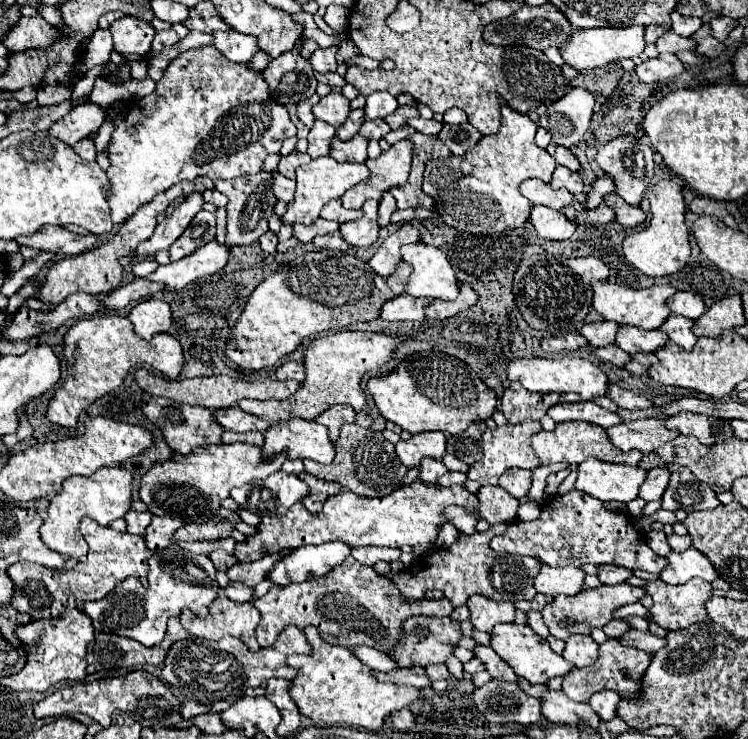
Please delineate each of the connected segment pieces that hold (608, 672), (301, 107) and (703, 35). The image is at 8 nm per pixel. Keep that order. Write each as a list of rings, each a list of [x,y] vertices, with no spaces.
[[[608,638],[604,644],[600,644],[600,656],[592,666],[574,668],[568,676],[564,676],[562,692],[566,692],[566,696],[574,702],[588,702],[588,698],[600,690],[612,690],[618,692],[620,698],[636,700],[640,698],[638,682],[644,676],[648,662],[652,662],[652,652],[642,652],[632,646],[622,646],[616,638]]]
[[[314,94],[312,98],[308,98],[308,100],[304,100],[304,102],[298,104],[298,118],[300,118],[308,128],[316,122],[316,118],[314,118],[314,114],[312,114],[312,106],[314,106],[318,100],[320,100],[320,96]]]
[[[702,24],[702,28],[696,34],[692,34],[692,38],[698,40],[698,50],[696,52],[700,52],[708,58],[718,58],[720,54],[726,52],[726,46],[718,38],[712,36],[710,24]]]

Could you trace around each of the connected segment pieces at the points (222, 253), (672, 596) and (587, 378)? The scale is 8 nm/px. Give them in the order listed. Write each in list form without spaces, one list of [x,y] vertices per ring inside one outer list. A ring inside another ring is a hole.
[[[212,240],[204,244],[200,250],[194,250],[190,256],[178,262],[160,266],[154,274],[148,276],[148,280],[162,282],[166,284],[168,290],[178,292],[186,288],[190,282],[222,270],[228,264],[228,258],[230,258],[230,246],[220,244],[218,240]]]
[[[692,578],[682,586],[654,580],[648,582],[646,592],[654,598],[650,620],[666,630],[678,630],[706,620],[704,602],[712,596],[712,586],[702,578]]]
[[[518,358],[508,366],[508,378],[520,382],[526,390],[536,394],[552,394],[552,392],[574,392],[580,394],[582,400],[594,400],[596,396],[608,394],[608,376],[590,360],[584,358]]]

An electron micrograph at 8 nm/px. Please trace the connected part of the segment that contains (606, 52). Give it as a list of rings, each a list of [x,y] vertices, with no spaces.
[[[630,26],[630,28],[592,28],[592,30],[574,30],[572,38],[560,46],[562,58],[576,70],[594,70],[606,64],[620,62],[624,58],[638,60],[646,48],[644,40],[644,26]]]

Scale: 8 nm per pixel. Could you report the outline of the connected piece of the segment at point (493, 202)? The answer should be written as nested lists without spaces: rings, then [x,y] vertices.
[[[502,106],[502,128],[498,134],[484,136],[464,156],[428,160],[422,190],[434,198],[432,210],[452,228],[470,234],[502,234],[522,228],[528,222],[532,202],[528,202],[518,186],[526,178],[550,182],[556,162],[534,144],[536,124],[526,116]]]

